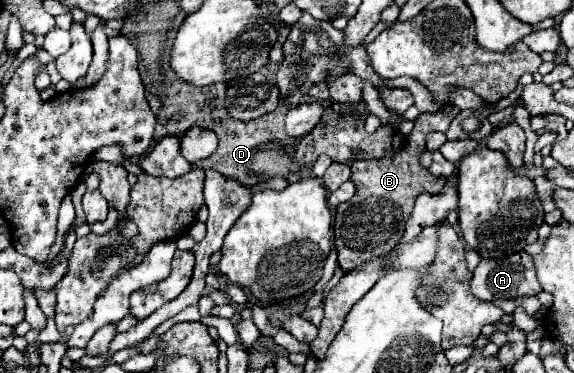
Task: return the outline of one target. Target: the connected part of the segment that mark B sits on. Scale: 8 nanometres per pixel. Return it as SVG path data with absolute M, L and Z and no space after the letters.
M444 104L436 114L426 112L414 122L408 144L394 156L394 160L356 160L350 164L350 180L356 184L356 194L352 200L338 206L334 216L334 246L338 250L338 264L344 272L350 272L366 260L394 248L404 234L404 222L412 212L414 200L424 192L444 188L446 180L434 178L424 166L420 166L420 156L426 150L426 136L430 132L448 130L454 118L456 108Z

